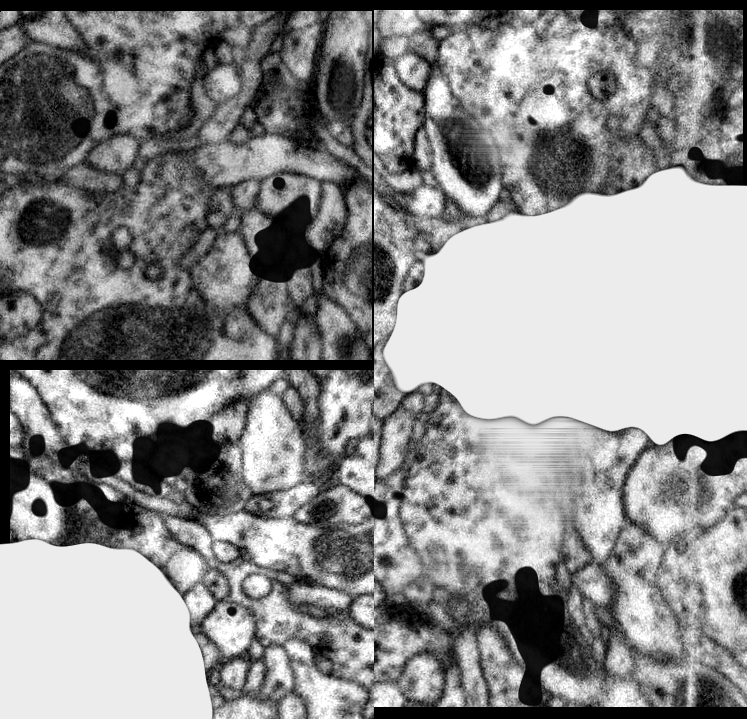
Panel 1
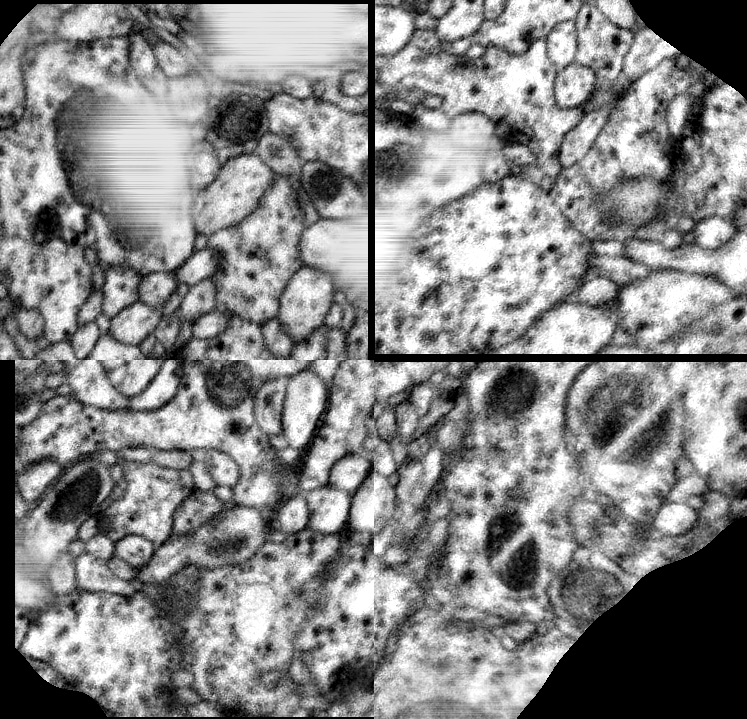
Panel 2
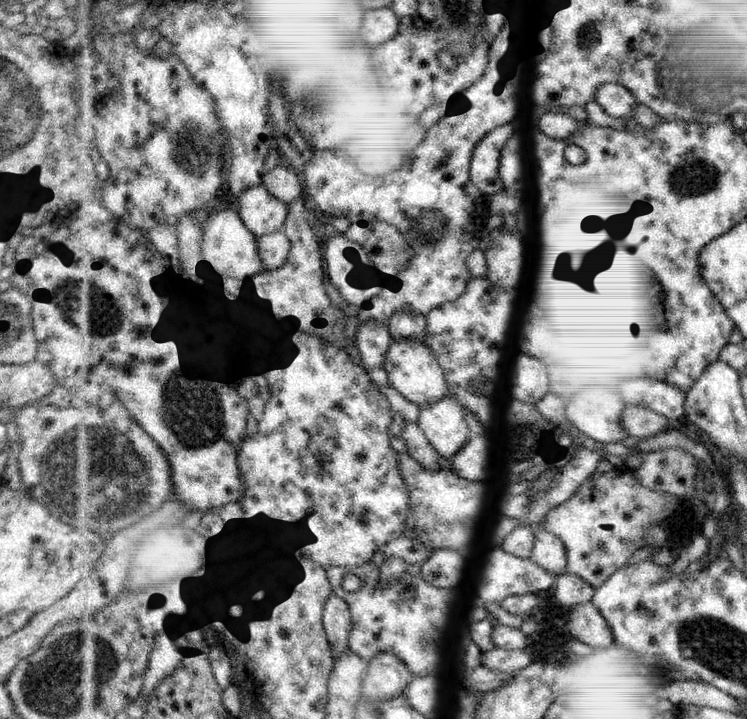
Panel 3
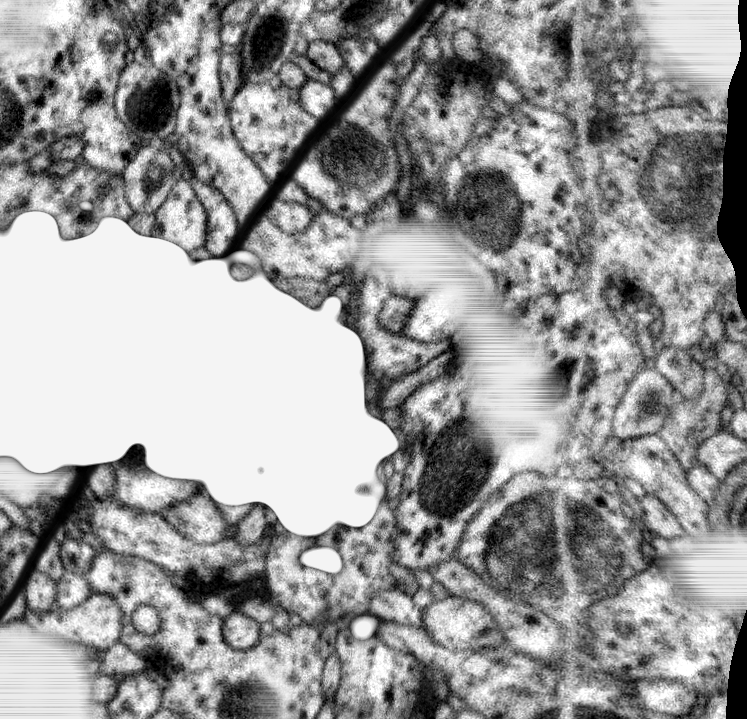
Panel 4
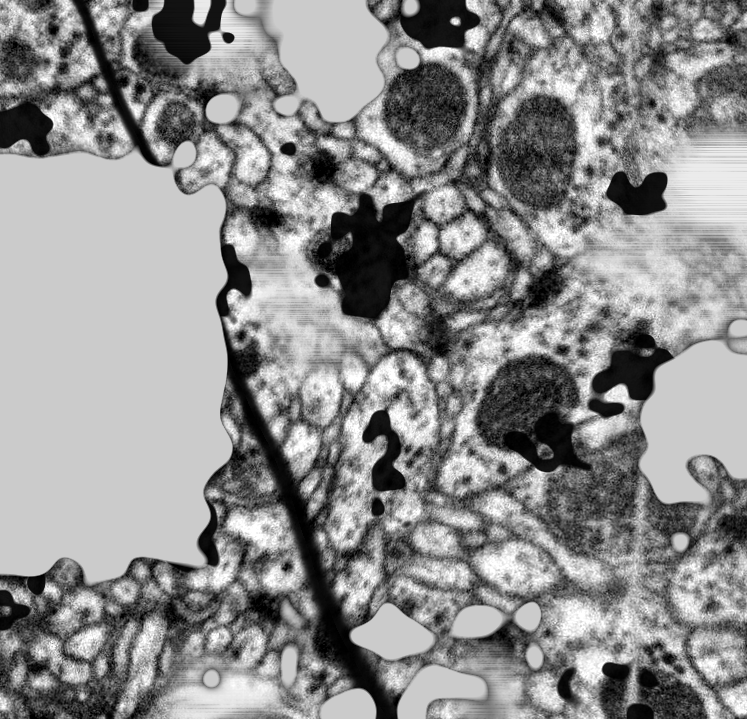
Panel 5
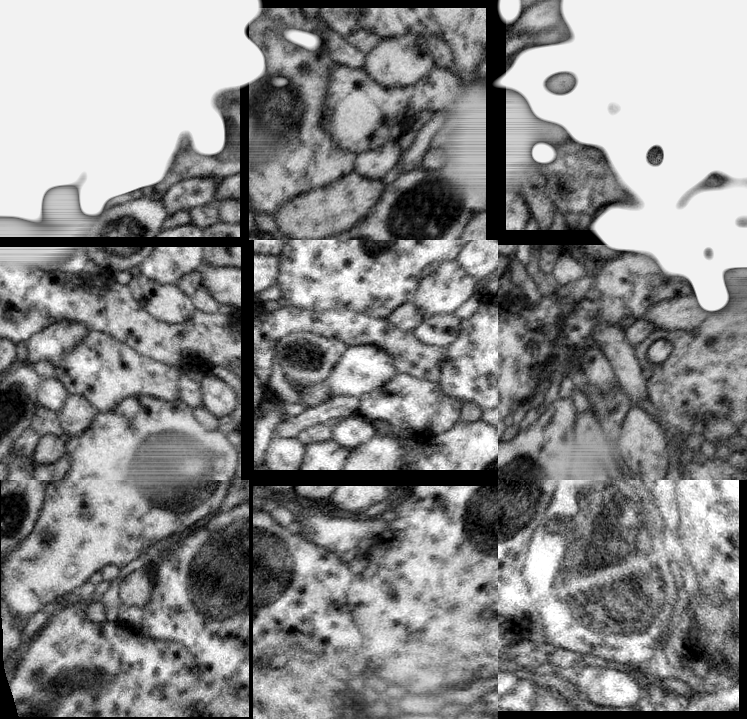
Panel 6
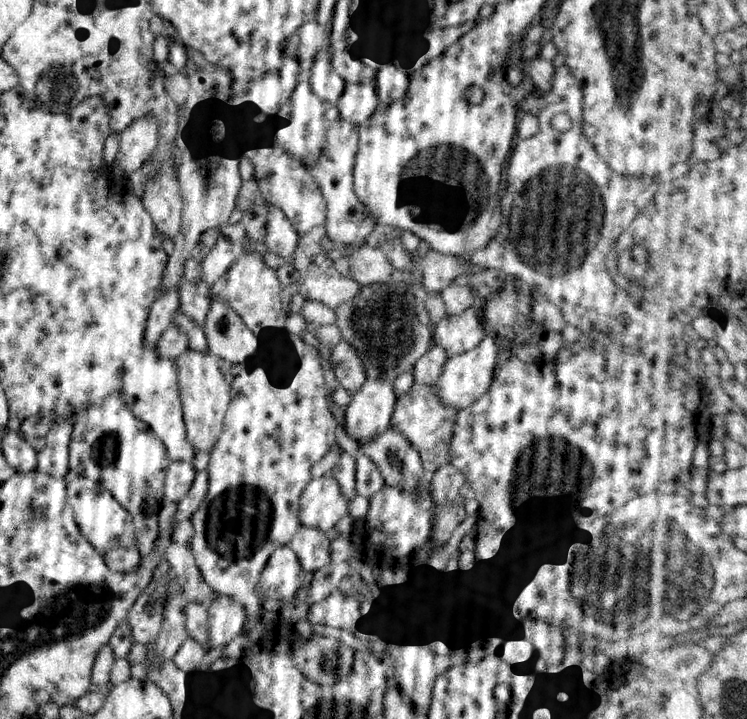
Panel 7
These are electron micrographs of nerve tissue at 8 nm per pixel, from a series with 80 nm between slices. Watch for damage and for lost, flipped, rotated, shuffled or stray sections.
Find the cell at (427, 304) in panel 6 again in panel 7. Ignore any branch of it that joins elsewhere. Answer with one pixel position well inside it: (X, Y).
(322, 504)

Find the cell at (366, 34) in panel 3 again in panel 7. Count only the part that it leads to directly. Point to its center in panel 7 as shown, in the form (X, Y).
(358, 102)

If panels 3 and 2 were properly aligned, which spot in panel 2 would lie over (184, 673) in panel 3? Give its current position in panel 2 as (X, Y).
(719, 199)

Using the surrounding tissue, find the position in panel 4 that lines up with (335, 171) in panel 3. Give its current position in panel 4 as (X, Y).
(337, 226)

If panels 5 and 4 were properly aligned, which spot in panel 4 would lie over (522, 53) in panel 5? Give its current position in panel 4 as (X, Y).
(451, 117)

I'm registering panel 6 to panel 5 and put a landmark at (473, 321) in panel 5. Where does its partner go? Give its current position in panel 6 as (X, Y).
(419, 464)

